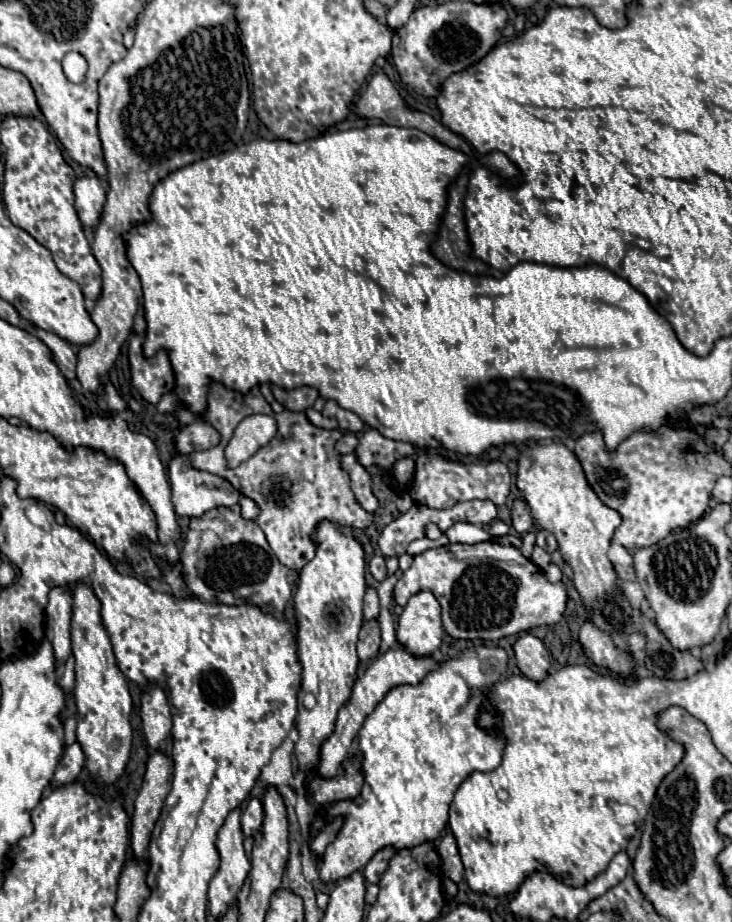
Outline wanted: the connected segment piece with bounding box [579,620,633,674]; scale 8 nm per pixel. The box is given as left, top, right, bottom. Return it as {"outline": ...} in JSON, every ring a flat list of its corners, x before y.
{"outline":[[587,620,579,632,579,640,587,652,587,656,597,664,605,666,617,674,629,674,631,672,631,656,623,650,619,650,609,634,599,630,591,620]]}

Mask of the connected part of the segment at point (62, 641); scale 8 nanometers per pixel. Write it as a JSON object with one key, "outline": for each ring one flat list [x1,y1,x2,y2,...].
{"outline":[[53,586,49,590,49,602,45,608,47,612,45,636,53,644,57,662,65,660,71,654,71,638,69,638,71,604,73,604,73,598,65,586]]}

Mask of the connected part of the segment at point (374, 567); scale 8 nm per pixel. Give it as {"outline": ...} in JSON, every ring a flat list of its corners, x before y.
{"outline":[[375,556,369,560,369,570,373,574,375,580,385,580,385,564,383,564,383,558,381,556]]}

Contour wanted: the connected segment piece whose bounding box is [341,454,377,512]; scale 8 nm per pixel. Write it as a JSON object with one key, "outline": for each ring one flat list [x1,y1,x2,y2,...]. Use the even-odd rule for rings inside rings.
{"outline":[[345,454,341,456,341,464,343,470,351,476,351,488,359,500,359,504,367,510,367,512,375,512,377,508,377,498,371,492,371,476,369,472,359,464,357,454]]}

